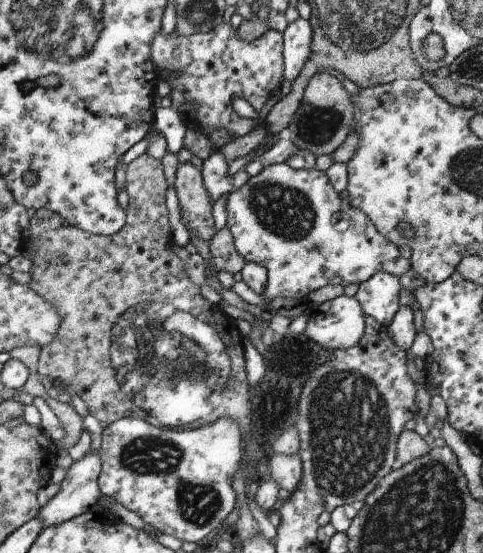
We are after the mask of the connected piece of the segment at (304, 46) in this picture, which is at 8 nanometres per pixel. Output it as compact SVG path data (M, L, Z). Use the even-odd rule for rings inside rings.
M298 18L283 32L283 77L293 82L311 54L313 27L309 20Z

